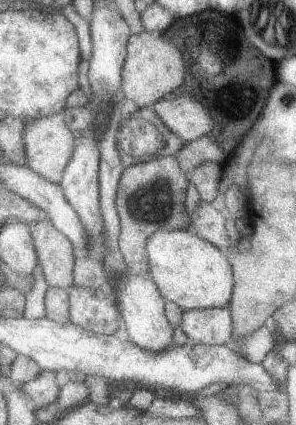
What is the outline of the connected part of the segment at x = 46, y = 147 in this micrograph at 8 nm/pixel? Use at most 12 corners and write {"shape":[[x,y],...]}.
{"shape":[[65,114],[29,120],[29,168],[61,186],[77,150]]}

